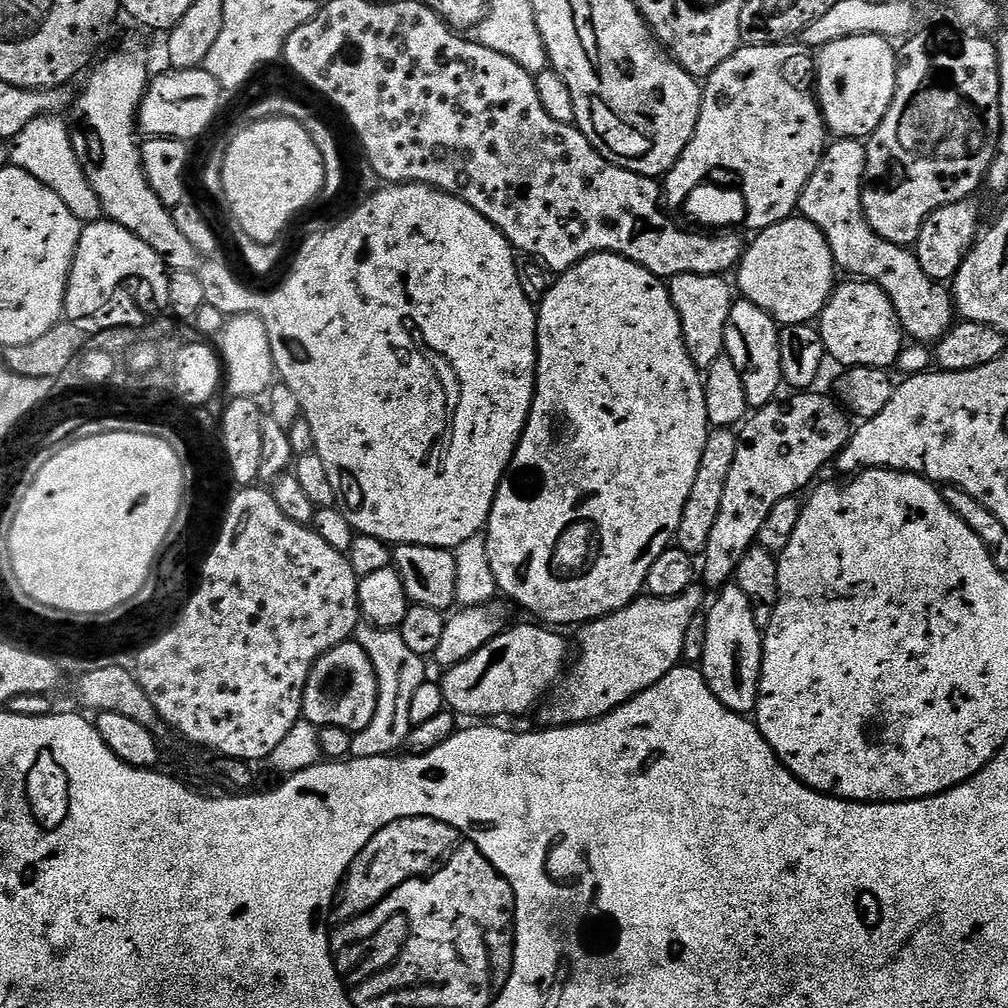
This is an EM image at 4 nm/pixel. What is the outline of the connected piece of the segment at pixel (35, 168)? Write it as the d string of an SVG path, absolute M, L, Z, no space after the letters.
M55 115L39 116L34 121L27 123L11 141L11 165L26 170L38 178L43 185L54 190L82 224L92 223L101 219L103 208L100 199L85 176L84 167L78 162L77 152L73 148L71 131L67 123L65 121L63 123L60 119L62 118Z

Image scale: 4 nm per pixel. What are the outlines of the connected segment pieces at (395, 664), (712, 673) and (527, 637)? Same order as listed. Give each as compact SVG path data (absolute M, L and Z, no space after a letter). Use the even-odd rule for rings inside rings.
M361 622L354 633L357 644L366 650L370 662L378 678L378 706L374 710L374 718L370 718L370 726L366 730L355 733L352 737L352 756L362 758L378 758L399 753L408 743L408 734L413 726L410 722L410 698L414 698L414 690L422 686L426 679L425 661L402 642L399 631L376 628L373 624Z
M725 586L719 589L718 595L720 595L720 597L713 602L712 609L710 609L710 604L710 607L706 612L708 621L706 622L706 650L704 651L704 659L702 661L702 671L712 693L715 694L715 696L718 697L720 701L722 701L723 704L727 706L729 710L731 710L731 712L752 714L755 713L756 700L760 696L760 667L764 661L764 641L762 639L762 628L761 625L756 625L756 623L758 623L758 617L754 611L754 605L751 600L746 598L746 594L741 588L737 588L735 586Z
M531 623L500 632L476 653L447 669L444 677L439 677L444 703L457 717L524 716L557 687L569 663L568 644L556 633L559 631Z

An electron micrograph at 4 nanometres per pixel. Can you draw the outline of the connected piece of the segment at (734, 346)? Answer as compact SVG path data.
M737 299L732 305L730 318L726 322L724 350L734 362L734 366L738 366L738 374L742 374L742 386L746 390L749 409L764 408L779 397L776 395L784 384L780 328L771 314L754 306L749 300Z

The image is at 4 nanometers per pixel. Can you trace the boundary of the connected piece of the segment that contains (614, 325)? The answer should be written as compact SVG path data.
M596 252L586 259L580 260L566 271L559 273L555 277L554 283L545 291L544 299L539 301L538 311L536 313L536 393L532 399L532 409L528 415L528 421L524 427L524 432L520 436L520 441L516 447L516 452L512 456L510 466L498 486L498 494L494 498L494 506L488 515L486 525L486 539L488 542L488 553L490 554L490 570L494 570L496 587L501 593L504 592L513 605L521 604L528 612L533 612L537 621L543 622L548 626L560 626L556 624L576 624L583 626L589 624L592 620L597 620L603 616L608 616L611 612L617 612L635 600L637 596L645 591L650 574L650 566L675 541L678 522L682 522L682 510L686 506L686 498L690 498L690 489L694 486L694 478L698 478L698 462L702 462L702 450L706 446L706 438L710 431L708 415L706 414L706 394L704 393L704 381L702 379L701 369L697 368L696 363L690 358L686 350L686 342L682 334L680 325L680 315L678 310L674 310L672 295L668 293L667 283L661 277L650 274L642 266L630 262L625 256L620 256L616 252Z

